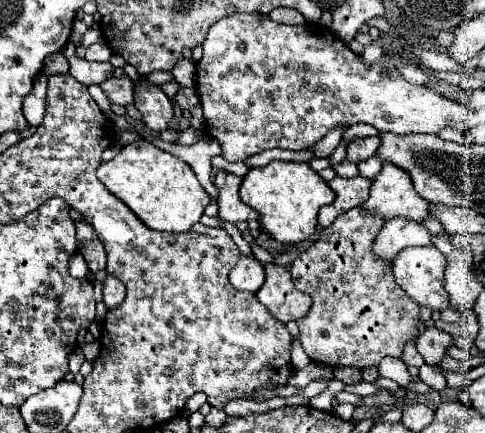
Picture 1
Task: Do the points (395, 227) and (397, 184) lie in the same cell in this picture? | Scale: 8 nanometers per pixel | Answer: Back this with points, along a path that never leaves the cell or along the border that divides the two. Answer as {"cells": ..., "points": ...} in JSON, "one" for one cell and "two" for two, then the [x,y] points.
{"cells":"two","points":[[385,221],[390,220],[390,218],[401,216],[422,223]]}

